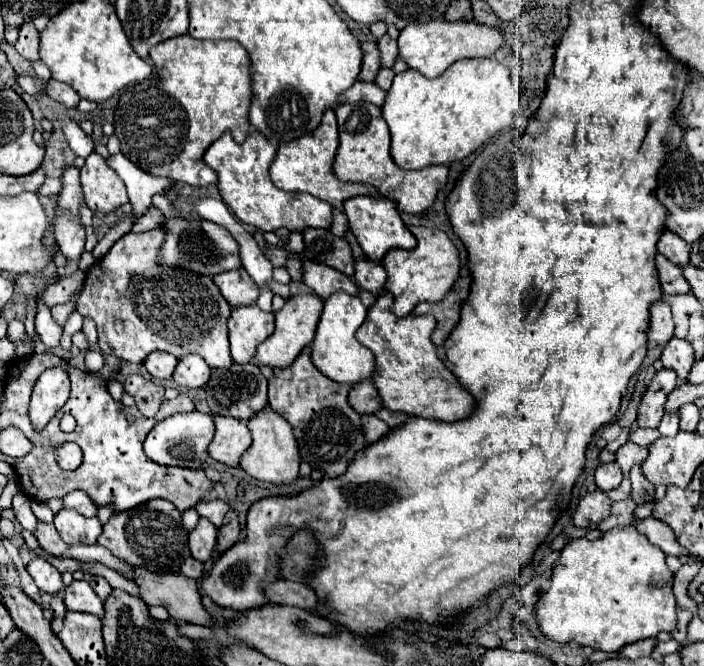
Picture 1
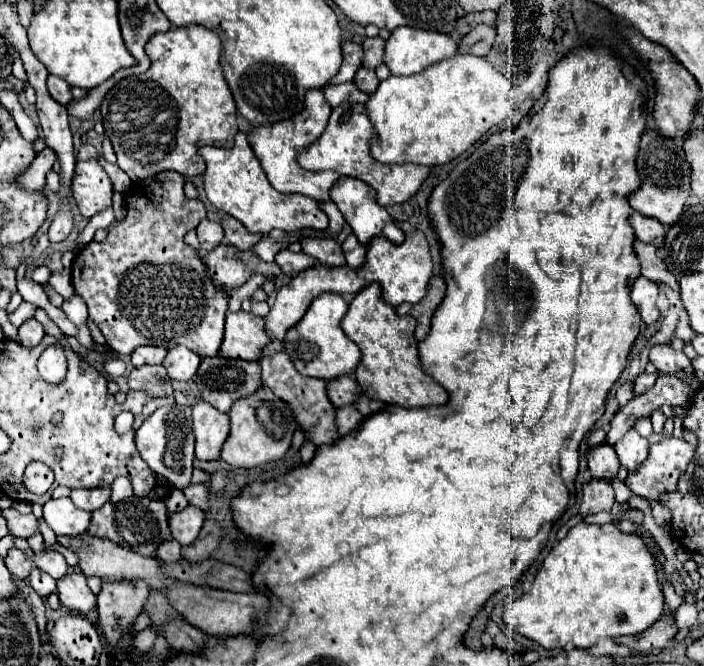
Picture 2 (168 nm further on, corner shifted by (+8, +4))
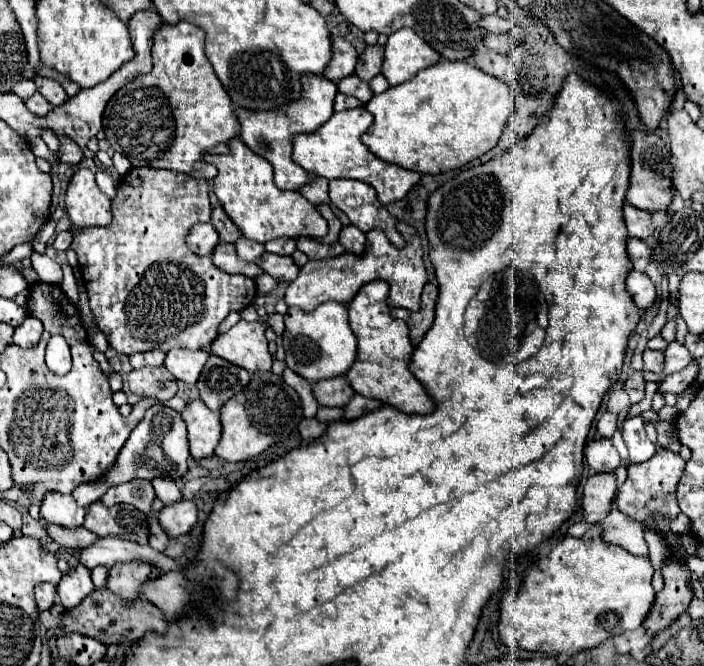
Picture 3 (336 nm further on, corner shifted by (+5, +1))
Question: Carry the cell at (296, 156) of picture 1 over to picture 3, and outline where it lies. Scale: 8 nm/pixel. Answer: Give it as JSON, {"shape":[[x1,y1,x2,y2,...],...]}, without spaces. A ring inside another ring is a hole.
{"shape":[[306,75,306,79,302,79,302,99,298,103,290,103,290,107,280,107,278,111,242,111,236,109,238,121,242,125,242,133,240,139,260,157,264,157,272,167,274,167,274,183,280,189,288,189,288,191,298,191,302,189,306,183,314,181,316,175,308,173,306,169,302,169,300,165,296,165,292,161,292,139,300,133,314,133,318,127,322,127,330,115,334,113,334,97,338,93,336,83,326,81,320,75]]}

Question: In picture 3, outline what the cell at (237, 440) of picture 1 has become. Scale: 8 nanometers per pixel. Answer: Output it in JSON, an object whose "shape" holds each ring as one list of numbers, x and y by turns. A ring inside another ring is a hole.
{"shape":[[200,399,190,401,182,411,182,417,188,425,188,443,190,455,198,461,212,457,214,449,222,437,222,419,218,413,210,411]]}

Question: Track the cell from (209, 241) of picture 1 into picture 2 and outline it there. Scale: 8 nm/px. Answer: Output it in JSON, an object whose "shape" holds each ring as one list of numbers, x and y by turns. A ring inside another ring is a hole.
{"shape":[[201,220,197,226,197,234,199,234,199,244,205,252,213,250,215,246,219,246,223,242,223,228,217,222,211,220]]}

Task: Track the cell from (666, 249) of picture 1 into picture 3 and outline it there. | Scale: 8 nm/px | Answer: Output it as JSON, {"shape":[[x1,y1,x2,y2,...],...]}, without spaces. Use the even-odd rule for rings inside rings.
{"shape":[[624,205,624,219,626,219,626,227,628,227,630,237,648,239,656,231,652,225,652,215,646,211,638,211,636,207]]}

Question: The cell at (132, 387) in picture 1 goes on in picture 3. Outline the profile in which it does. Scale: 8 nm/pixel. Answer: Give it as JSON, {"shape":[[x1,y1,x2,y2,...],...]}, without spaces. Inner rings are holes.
{"shape":[[142,367,130,371,128,387,132,393,144,397,156,397,160,401,172,399,176,395,176,379,170,375,166,367]]}

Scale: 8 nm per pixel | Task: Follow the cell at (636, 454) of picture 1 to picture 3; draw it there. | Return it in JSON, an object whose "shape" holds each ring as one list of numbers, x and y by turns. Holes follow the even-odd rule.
{"shape":[[640,415,626,419,622,435,630,453,630,463,644,463,656,453,656,445,644,433,644,419]]}

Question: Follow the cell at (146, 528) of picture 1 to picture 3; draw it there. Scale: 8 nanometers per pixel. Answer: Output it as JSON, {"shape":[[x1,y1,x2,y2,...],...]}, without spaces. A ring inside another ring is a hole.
{"shape":[[92,503,84,527,98,533,100,537,114,535,140,545,148,545,148,537,150,537,150,525,146,513,126,503,114,507]]}

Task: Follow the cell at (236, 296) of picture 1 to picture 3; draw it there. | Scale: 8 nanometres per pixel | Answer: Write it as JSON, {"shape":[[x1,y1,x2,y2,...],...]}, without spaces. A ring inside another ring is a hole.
{"shape":[[220,243,212,253,212,263,230,275,244,275,250,279,256,279,258,275,264,273,256,263,240,261,232,243]]}

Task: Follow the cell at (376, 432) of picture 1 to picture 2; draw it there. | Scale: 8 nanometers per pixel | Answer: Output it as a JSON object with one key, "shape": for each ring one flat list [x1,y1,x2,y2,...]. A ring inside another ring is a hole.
{"shape":[[343,406,343,408,337,408,337,412,335,412,335,422,337,422,339,434,349,434,361,420,363,420,363,416,359,410,355,410,355,406]]}

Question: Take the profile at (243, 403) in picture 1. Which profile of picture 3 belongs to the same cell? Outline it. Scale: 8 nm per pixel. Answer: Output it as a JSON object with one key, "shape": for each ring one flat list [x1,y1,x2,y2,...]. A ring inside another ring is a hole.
{"shape":[[210,355,198,379,200,397,206,403,206,407,210,407,212,411,220,411,222,403,238,395,242,387,250,383,250,379,252,379,250,371]]}

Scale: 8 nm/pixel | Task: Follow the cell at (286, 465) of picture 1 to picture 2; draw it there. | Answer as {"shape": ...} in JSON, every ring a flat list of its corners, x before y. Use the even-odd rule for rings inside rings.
{"shape":[[261,386,251,396,239,398,231,410,231,432,221,448,221,458,235,468,253,468,271,460,279,460,291,446,297,420,287,402,279,400,267,386]]}

